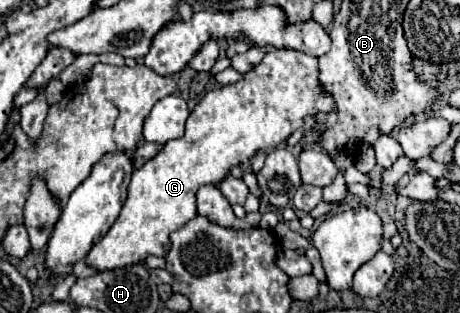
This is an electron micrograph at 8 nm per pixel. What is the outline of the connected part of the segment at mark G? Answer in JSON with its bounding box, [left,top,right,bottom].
[83,47,335,273]

